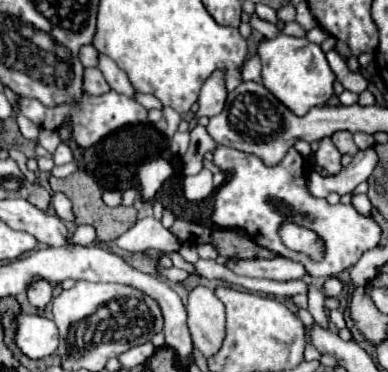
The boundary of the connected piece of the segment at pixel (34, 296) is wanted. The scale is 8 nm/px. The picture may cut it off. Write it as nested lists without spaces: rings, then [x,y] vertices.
[[[39,281],[27,289],[27,295],[29,295],[29,301],[33,307],[43,309],[53,299],[53,289],[47,281]]]

